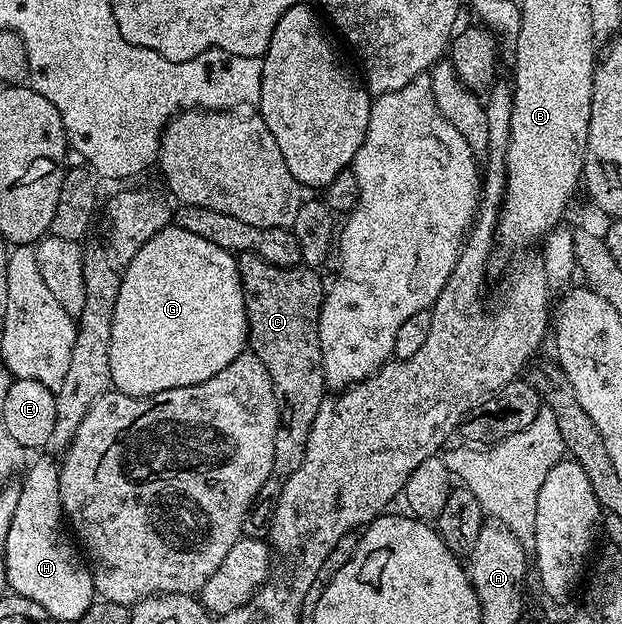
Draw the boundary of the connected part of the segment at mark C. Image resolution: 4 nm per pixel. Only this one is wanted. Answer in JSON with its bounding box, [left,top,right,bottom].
[236,253,327,525]

